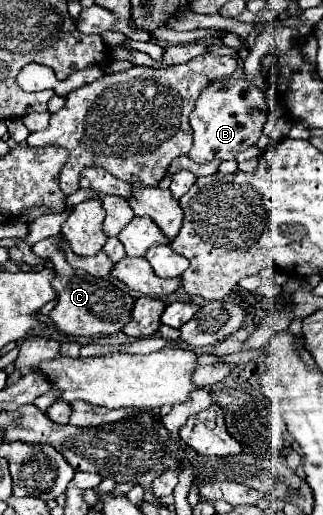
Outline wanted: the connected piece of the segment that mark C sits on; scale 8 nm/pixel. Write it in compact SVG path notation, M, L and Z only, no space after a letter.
M62 233L48 237L48 239L42 239L36 245L32 245L34 253L40 257L46 257L52 263L52 269L56 273L52 287L58 293L58 305L50 311L50 319L56 323L56 327L60 331L70 333L70 335L90 337L90 335L118 333L130 321L134 297L128 291L114 287L108 279L96 279L96 277L88 275L86 271L78 271L78 269L70 267L62 249L58 249L62 243L60 239L64 239Z

